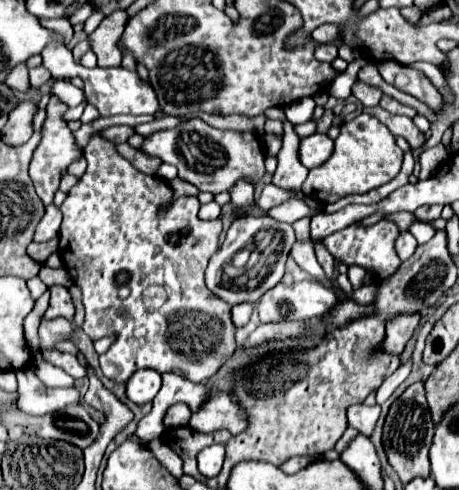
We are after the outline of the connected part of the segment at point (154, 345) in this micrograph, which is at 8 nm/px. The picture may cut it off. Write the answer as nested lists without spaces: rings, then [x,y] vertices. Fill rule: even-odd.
[[[97,131],[97,135],[89,139],[85,159],[85,175],[67,193],[67,199],[61,205],[63,223],[59,231],[59,255],[73,283],[79,285],[83,291],[85,323],[81,329],[91,339],[113,339],[109,351],[99,357],[103,375],[113,381],[125,383],[133,371],[149,367],[159,373],[175,371],[193,383],[201,383],[203,379],[211,377],[235,351],[235,327],[229,315],[231,307],[223,299],[207,291],[205,285],[207,263],[211,255],[219,249],[219,235],[223,227],[221,219],[199,219],[197,213],[201,203],[197,197],[173,199],[173,189],[167,181],[157,175],[145,175],[137,171],[123,155],[119,155],[115,143],[103,139],[101,131]],[[161,203],[171,203],[165,215],[157,215]],[[119,271],[129,273],[129,281],[125,285],[115,283],[115,275]],[[153,285],[163,287],[167,295],[163,303],[153,305],[155,299],[143,301],[145,291]]]

